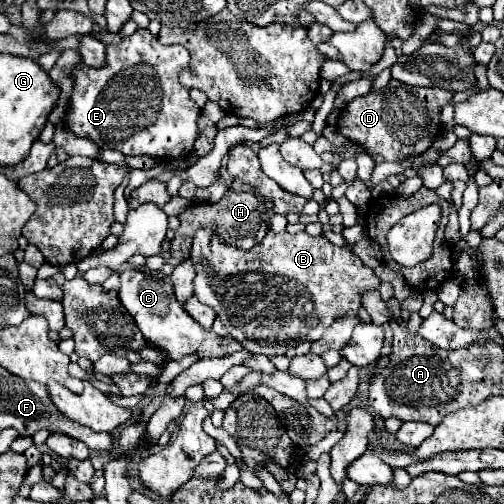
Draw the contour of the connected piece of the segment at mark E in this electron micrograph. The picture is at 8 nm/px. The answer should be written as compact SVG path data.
M139 27L131 37L107 45L107 65L103 69L85 65L71 69L75 83L65 119L67 127L77 137L87 137L101 149L115 149L123 155L187 159L199 137L197 117L201 113L189 89L179 83L179 73L187 65L189 53L183 45L165 47L149 29Z

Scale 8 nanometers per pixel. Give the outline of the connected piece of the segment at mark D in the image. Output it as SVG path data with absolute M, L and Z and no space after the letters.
M395 79L389 81L389 85L379 91L379 93L367 93L361 97L355 97L341 113L337 119L337 129L355 145L361 145L375 163L381 161L401 161L403 157L411 157L411 155L419 155L425 153L431 143L435 141L435 137L439 135L439 113L445 105L453 103L453 91L447 89L427 89L427 87L409 87L405 83L399 83Z

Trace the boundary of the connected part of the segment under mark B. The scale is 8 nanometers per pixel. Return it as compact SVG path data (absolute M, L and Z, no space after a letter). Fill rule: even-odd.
M199 229L193 237L191 261L197 269L193 287L199 301L215 309L229 335L241 341L247 351L263 353L269 357L285 353L289 347L295 347L301 341L317 341L335 317L357 311L361 307L361 293L365 289L377 289L381 283L373 269L363 265L363 261L355 253L333 245L323 235L311 237L305 231L289 235L273 233L269 229L259 245L243 251L221 241L215 229Z

